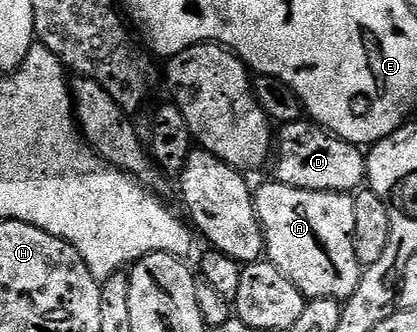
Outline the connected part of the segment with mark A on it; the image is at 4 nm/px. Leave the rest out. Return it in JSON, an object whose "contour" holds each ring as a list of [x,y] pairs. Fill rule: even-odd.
{"contour":[[[269,180],[265,186],[254,190],[258,220],[264,229],[264,248],[267,261],[285,274],[304,293],[305,299],[335,298],[347,300],[358,288],[362,267],[354,256],[354,197],[352,194],[314,192],[302,188],[290,188],[286,184]]]}

